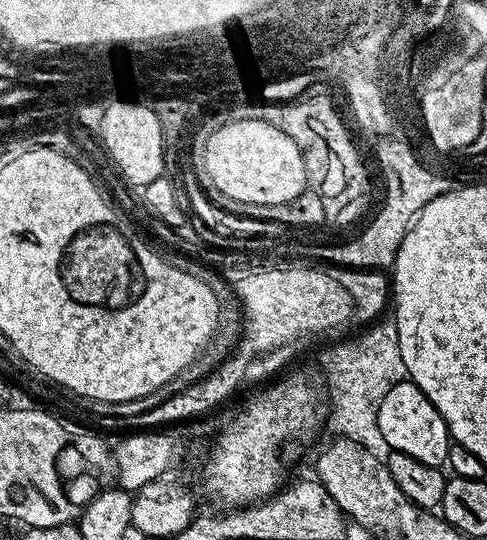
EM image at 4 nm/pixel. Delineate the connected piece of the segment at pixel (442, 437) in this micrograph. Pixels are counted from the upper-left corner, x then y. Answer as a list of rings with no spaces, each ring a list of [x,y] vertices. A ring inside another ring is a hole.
[[[404,381],[390,389],[381,401],[376,423],[380,426],[381,437],[389,441],[393,451],[409,453],[409,457],[417,457],[417,461],[425,461],[425,465],[438,468],[447,463],[447,452],[453,443],[447,434],[445,421],[415,383]]]

